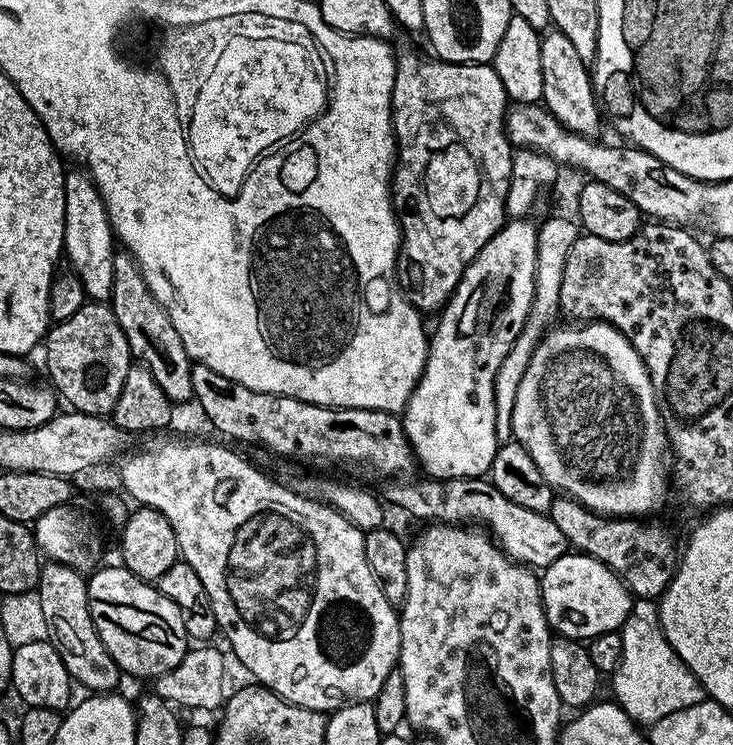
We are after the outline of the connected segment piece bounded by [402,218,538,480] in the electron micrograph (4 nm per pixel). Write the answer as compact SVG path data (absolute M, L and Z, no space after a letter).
M512 218L505 223L503 228L482 246L482 250L470 262L470 266L464 272L464 277L458 282L455 292L447 304L439 313L440 321L436 324L436 333L433 331L428 345L428 357L424 363L424 369L420 375L420 380L416 383L416 388L410 394L408 405L402 413L402 423L404 433L408 439L408 444L412 448L412 454L417 465L424 467L423 475L434 480L474 480L484 478L491 473L492 463L496 457L498 439L496 440L496 371L504 364L504 359L512 352L512 347L516 344L516 339L520 336L520 331L524 328L524 323L530 320L532 311L532 299L536 293L536 263L538 262L538 228L531 224L528 218Z

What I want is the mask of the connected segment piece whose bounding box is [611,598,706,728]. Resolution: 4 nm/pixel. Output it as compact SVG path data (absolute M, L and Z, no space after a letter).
M635 599L620 633L623 638L622 662L611 677L613 697L637 725L648 728L673 711L694 706L706 699L705 690L697 682L696 675L689 671L667 642L655 601Z

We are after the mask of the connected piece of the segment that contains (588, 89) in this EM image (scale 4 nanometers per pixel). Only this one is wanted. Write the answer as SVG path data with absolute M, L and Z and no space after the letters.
M555 30L543 33L540 45L542 46L542 101L545 108L562 126L570 131L577 132L579 136L589 138L599 137L600 116L602 120L602 108L598 103L598 93L592 87L592 73L589 65L578 58L578 50L570 43L566 34Z

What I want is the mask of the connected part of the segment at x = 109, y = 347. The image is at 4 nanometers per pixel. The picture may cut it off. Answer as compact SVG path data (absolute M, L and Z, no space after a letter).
M86 302L78 314L49 327L47 344L47 379L51 387L63 399L65 396L75 411L102 417L111 414L118 394L122 394L122 382L126 382L126 374L134 363L126 334L122 334L111 307L104 302Z

